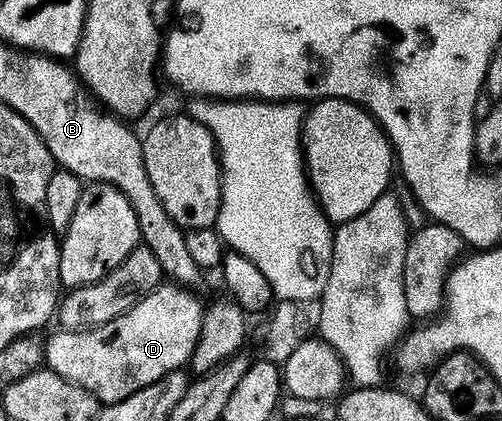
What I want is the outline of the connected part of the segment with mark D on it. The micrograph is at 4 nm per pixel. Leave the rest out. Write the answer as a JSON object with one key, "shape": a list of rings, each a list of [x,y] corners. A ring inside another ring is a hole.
{"shape":[[[172,282],[161,283],[159,288],[156,288],[149,296],[143,296],[139,302],[129,312],[123,312],[121,316],[110,321],[108,324],[102,324],[98,328],[90,328],[87,330],[56,330],[52,337],[47,337],[44,345],[44,364],[51,371],[57,372],[59,376],[64,376],[74,384],[80,384],[87,392],[91,392],[101,405],[117,404],[122,398],[126,398],[130,394],[134,394],[138,390],[142,390],[146,386],[150,386],[154,382],[168,378],[175,368],[180,368],[184,363],[193,359],[193,353],[196,351],[196,343],[199,341],[200,327],[203,324],[203,316],[205,309],[202,304],[199,304],[194,297],[191,296],[189,289],[184,286],[177,286]]]}

